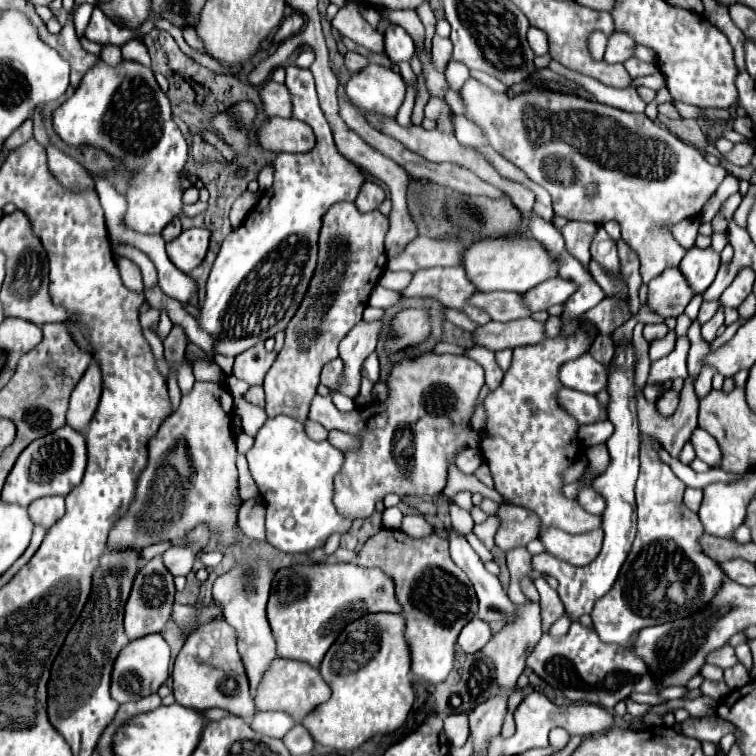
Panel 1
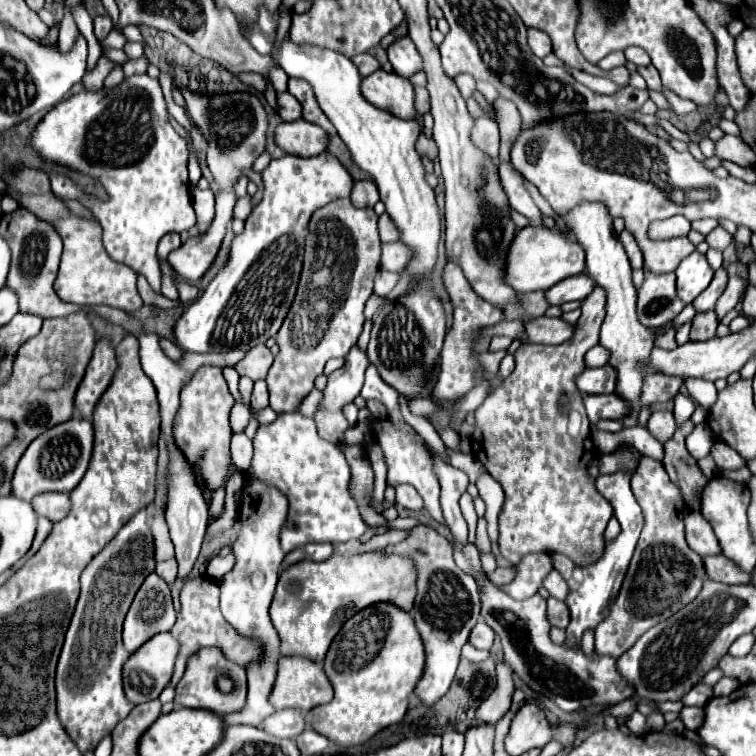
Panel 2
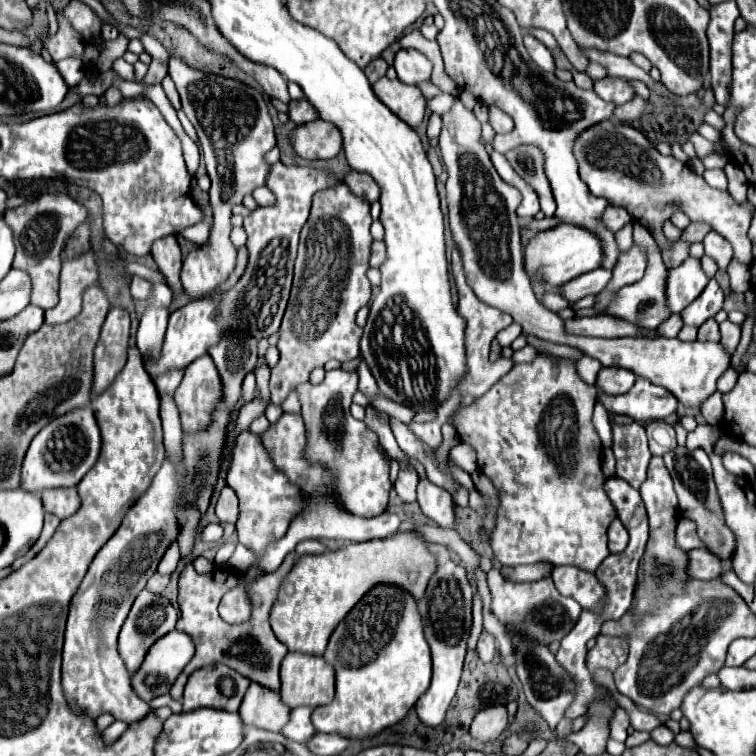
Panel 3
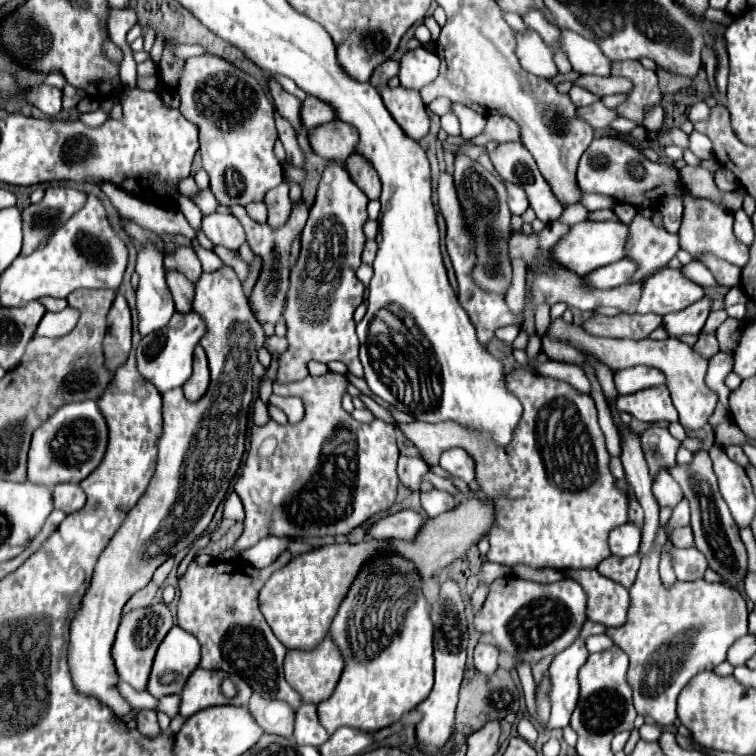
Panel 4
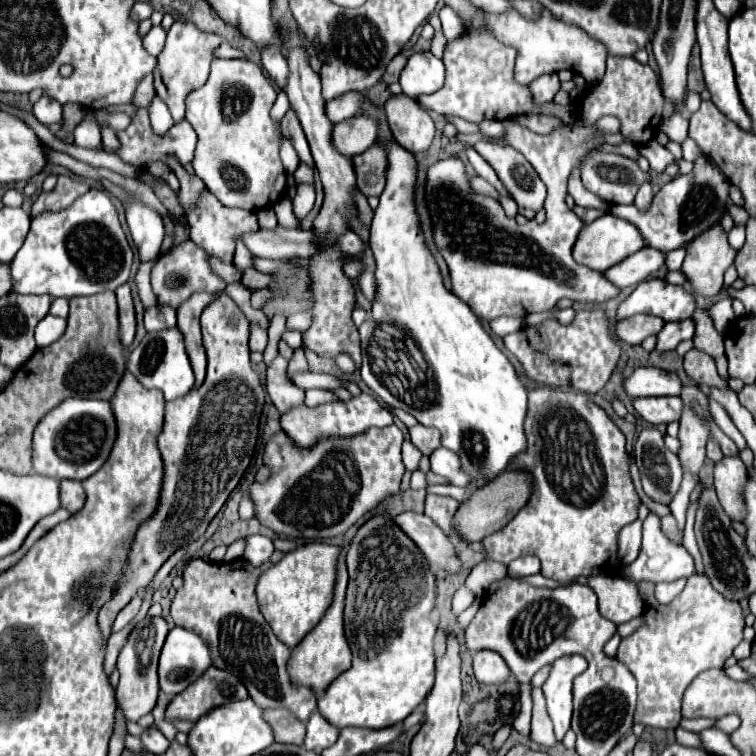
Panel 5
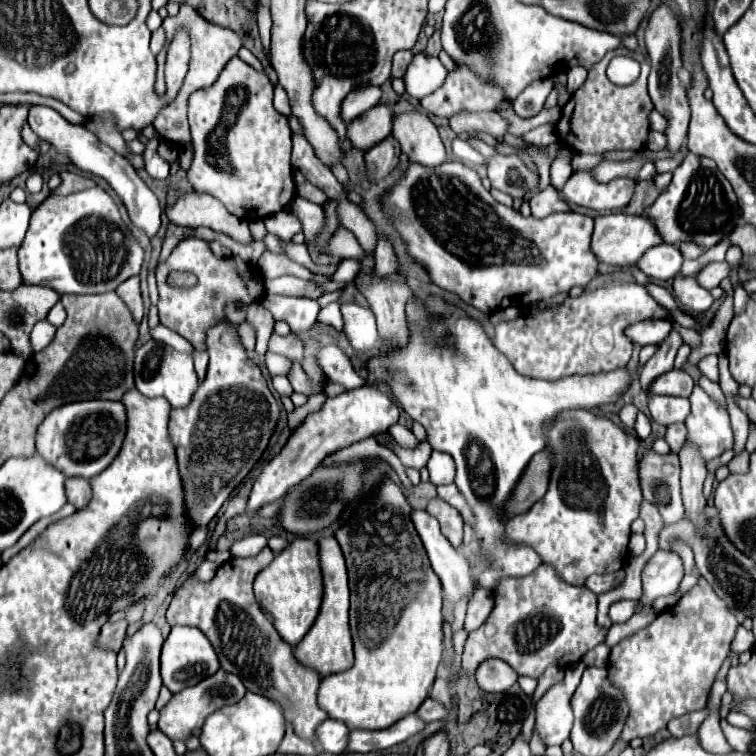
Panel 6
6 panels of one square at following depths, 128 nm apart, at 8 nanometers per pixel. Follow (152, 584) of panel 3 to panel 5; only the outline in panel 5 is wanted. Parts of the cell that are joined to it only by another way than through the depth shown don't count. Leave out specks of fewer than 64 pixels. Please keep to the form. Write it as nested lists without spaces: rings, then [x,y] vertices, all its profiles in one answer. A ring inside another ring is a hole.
[[[132,598],[132,602],[116,616],[116,620],[114,620],[114,624],[112,624],[112,632],[118,632],[118,630],[122,630],[136,614],[138,614],[138,610],[140,610],[140,604],[142,604],[142,600],[140,598]]]

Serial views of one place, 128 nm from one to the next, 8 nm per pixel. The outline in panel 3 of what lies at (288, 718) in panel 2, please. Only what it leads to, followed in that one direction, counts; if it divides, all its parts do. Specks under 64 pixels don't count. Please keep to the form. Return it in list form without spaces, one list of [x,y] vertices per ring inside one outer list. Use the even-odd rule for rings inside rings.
[[[300,706],[296,710],[292,710],[292,716],[290,716],[290,722],[286,724],[286,728],[282,730],[284,736],[288,736],[288,740],[294,740],[294,742],[308,742],[316,730],[312,726],[312,708],[308,706]]]

